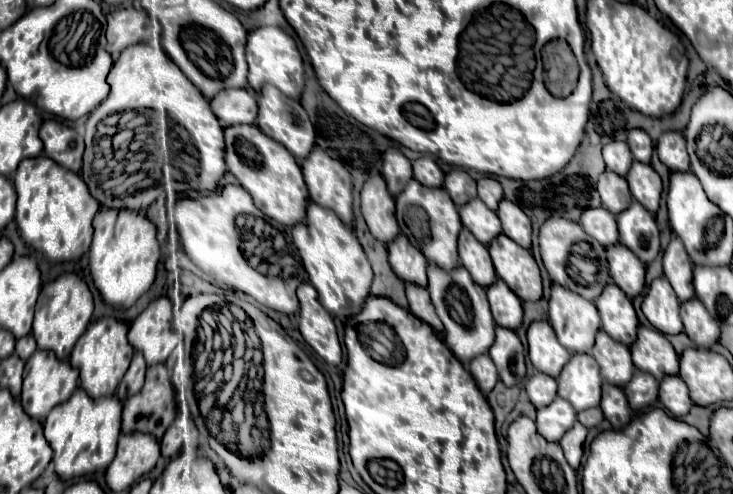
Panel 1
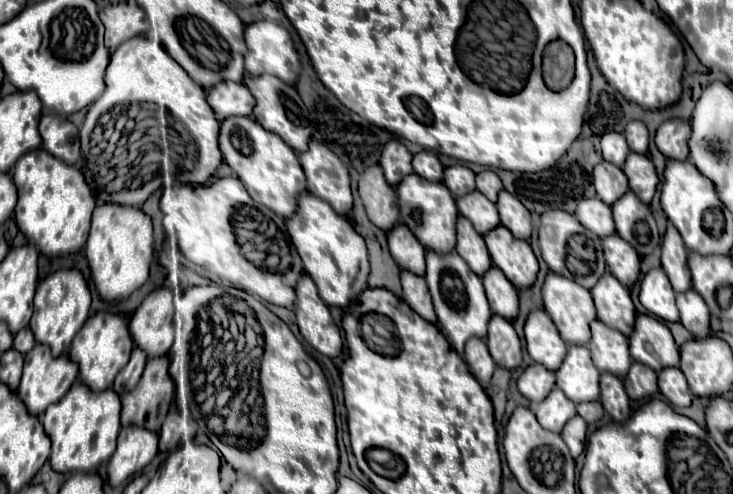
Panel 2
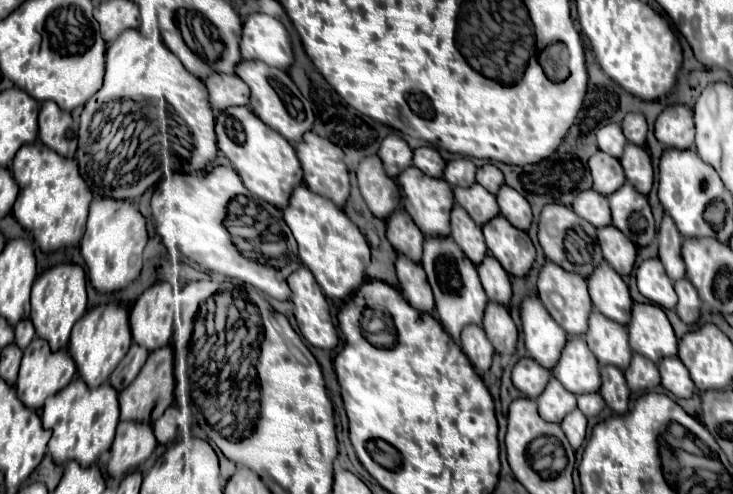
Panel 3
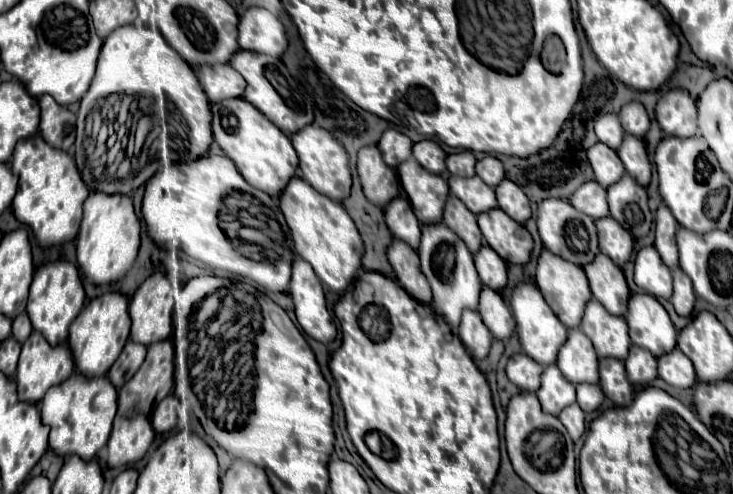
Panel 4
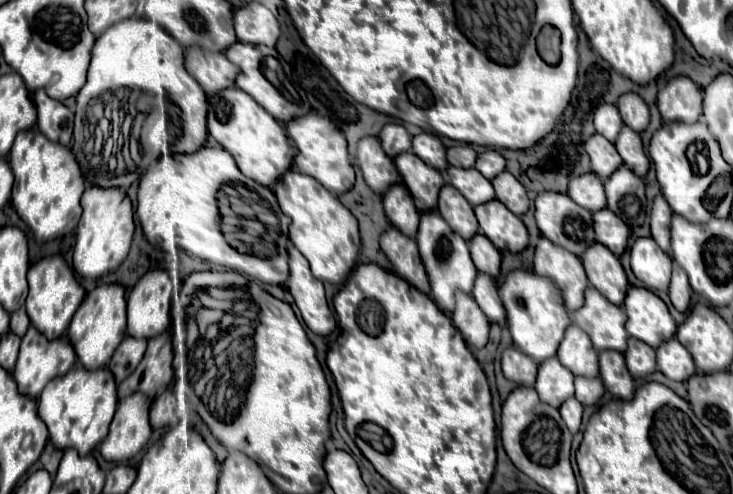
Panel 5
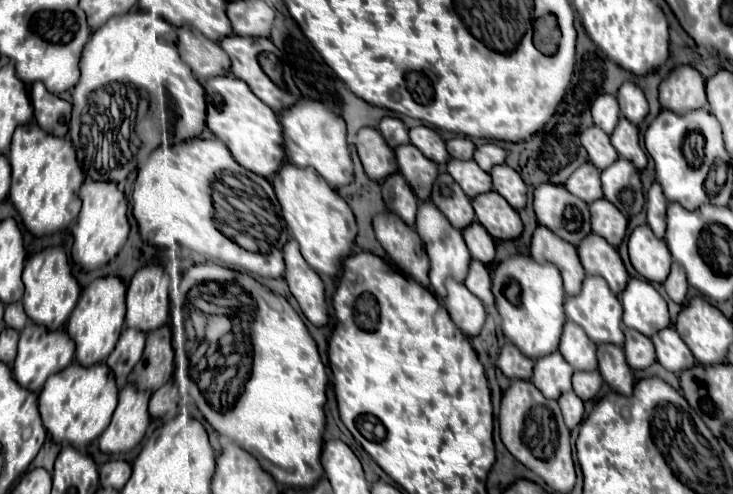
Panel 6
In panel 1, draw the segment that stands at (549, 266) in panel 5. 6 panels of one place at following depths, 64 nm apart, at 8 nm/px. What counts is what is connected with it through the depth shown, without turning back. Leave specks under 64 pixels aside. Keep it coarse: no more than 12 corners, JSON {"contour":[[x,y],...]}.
{"contour":[[556,282],[548,320],[572,354],[602,328],[594,302]]}

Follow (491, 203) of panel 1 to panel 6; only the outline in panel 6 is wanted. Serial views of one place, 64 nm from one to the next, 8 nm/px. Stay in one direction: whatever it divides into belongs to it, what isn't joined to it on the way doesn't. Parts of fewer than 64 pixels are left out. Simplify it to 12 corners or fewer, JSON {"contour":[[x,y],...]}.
{"contour":[[486,140],[476,146],[474,160],[490,172],[506,158],[504,148]]}

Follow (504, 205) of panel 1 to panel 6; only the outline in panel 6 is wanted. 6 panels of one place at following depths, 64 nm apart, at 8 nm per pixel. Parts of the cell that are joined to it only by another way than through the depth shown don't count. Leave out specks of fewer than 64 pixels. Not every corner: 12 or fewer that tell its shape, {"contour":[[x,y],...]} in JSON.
{"contour":[[512,166],[490,170],[494,190],[520,210],[526,184]]}

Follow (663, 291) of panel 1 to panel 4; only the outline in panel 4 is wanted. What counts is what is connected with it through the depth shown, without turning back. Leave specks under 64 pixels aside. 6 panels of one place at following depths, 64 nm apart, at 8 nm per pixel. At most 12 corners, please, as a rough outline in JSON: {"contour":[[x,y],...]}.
{"contour":[[654,246],[634,258],[634,280],[652,296],[672,296],[672,274]]}

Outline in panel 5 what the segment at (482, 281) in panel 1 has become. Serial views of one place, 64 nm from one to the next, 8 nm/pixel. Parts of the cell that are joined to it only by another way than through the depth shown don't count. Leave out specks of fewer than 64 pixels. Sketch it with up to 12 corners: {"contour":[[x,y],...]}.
{"contour":[[452,184],[440,188],[436,210],[464,240],[478,232],[472,204]]}

